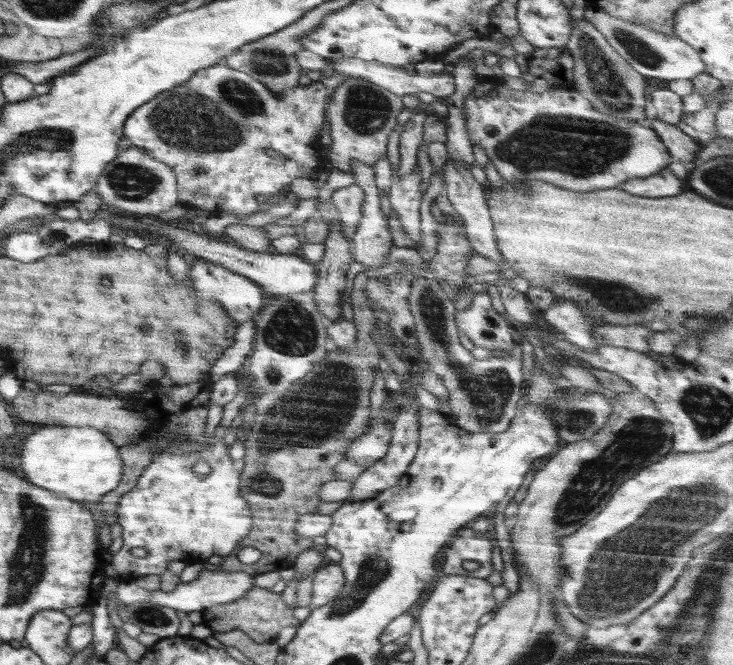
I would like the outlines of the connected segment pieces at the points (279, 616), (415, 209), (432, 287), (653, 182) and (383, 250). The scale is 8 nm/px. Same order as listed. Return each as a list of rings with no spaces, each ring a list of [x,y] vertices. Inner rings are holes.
[[[260,587],[250,588],[242,598],[236,598],[232,602],[216,604],[202,612],[202,624],[206,625],[213,632],[230,632],[241,630],[258,644],[274,642],[278,633],[285,626],[298,627],[300,620],[293,616],[292,608],[284,604],[280,593],[274,593],[270,589]]]
[[[414,170],[400,177],[393,177],[388,195],[392,212],[398,216],[406,236],[412,242],[416,242],[416,247],[420,246],[420,242],[422,242],[420,203],[424,194],[420,188],[421,180],[422,172],[415,172]]]
[[[416,277],[411,284],[408,304],[414,316],[415,332],[413,334],[416,336],[422,361],[428,366],[428,371],[440,376],[442,387],[449,394],[448,403],[453,423],[471,433],[498,433],[508,430],[512,418],[519,414],[518,401],[521,397],[523,380],[523,350],[520,342],[516,342],[515,348],[506,358],[493,357],[488,360],[476,360],[471,352],[463,348],[459,342],[454,302],[446,296],[438,280]]]
[[[667,167],[644,178],[628,179],[620,183],[617,188],[636,196],[648,198],[669,197],[682,193],[682,180],[672,174]]]
[[[352,162],[350,164],[352,167],[352,172],[354,174],[354,180],[356,185],[358,185],[362,193],[364,193],[364,204],[362,204],[362,218],[358,220],[358,228],[356,228],[356,234],[354,234],[350,242],[350,251],[353,255],[353,260],[361,262],[363,264],[371,266],[371,269],[377,269],[378,267],[384,266],[384,260],[386,255],[389,254],[393,244],[392,240],[392,230],[384,213],[381,210],[379,190],[376,186],[376,176],[374,167],[366,166],[362,162]]]

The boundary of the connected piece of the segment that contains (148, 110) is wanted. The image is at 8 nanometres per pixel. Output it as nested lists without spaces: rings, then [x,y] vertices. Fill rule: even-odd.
[[[219,62],[197,70],[186,82],[138,106],[128,116],[123,133],[131,140],[132,146],[148,151],[154,159],[172,167],[180,203],[208,212],[250,216],[260,212],[262,196],[272,198],[280,192],[288,193],[292,180],[318,170],[321,146],[316,136],[326,128],[324,115],[327,114],[330,96],[332,92],[318,81],[302,87],[298,84],[282,95],[276,94],[244,71]]]

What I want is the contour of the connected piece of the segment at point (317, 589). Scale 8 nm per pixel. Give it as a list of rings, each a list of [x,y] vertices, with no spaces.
[[[335,563],[318,569],[313,574],[312,580],[312,600],[309,606],[315,610],[336,598],[344,588],[346,578],[341,566]]]

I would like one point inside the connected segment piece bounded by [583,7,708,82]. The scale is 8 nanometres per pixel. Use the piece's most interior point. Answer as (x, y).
(650, 53)

